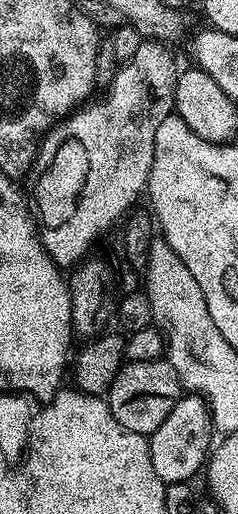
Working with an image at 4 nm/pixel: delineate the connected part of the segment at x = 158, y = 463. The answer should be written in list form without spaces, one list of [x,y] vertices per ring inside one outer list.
[[[184,393],[170,409],[170,417],[158,425],[158,429],[148,439],[150,449],[150,461],[154,461],[154,473],[166,485],[170,483],[186,483],[193,477],[201,474],[206,460],[213,446],[214,428],[212,425],[212,411],[208,407],[208,401],[199,393]]]

